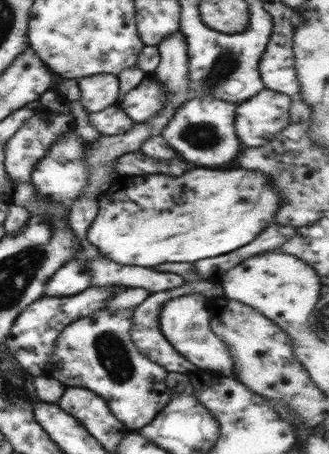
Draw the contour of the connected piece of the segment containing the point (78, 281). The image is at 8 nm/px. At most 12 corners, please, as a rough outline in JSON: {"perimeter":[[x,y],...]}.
{"perimeter":[[70,261],[50,277],[44,295],[66,297],[90,287],[88,267]]}

